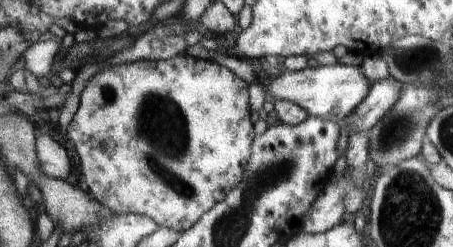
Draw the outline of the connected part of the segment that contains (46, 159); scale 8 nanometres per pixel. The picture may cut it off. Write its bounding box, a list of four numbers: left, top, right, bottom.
[35,135,70,180]

